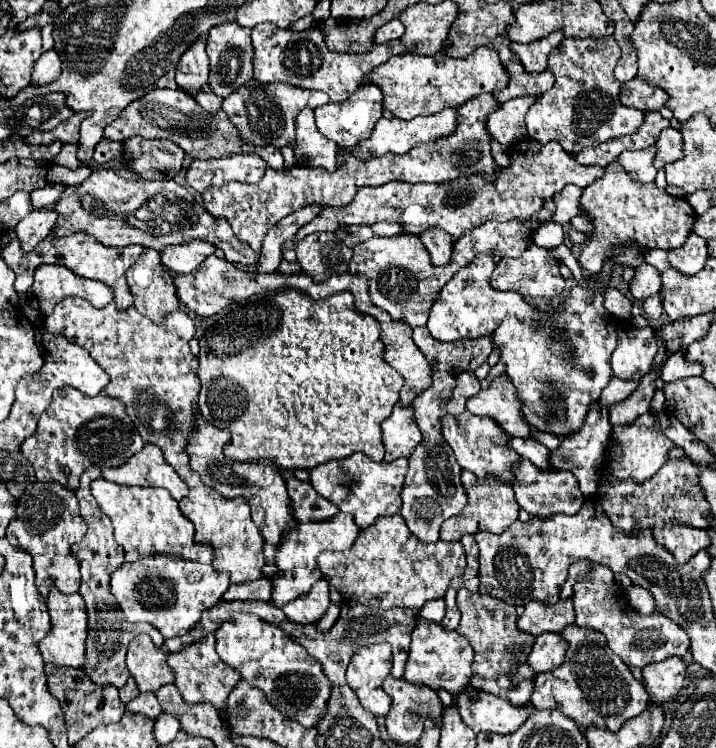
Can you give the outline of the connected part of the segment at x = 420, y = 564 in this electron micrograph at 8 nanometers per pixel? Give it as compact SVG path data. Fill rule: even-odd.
M401 515L379 517L371 527L363 529L355 539L355 545L343 553L321 553L317 559L321 573L329 579L331 587L335 587L347 605L367 605L375 609L391 609L391 607L409 607L421 609L425 601L443 597L451 579L461 577L465 571L465 551L459 541L447 543L421 543L405 525Z

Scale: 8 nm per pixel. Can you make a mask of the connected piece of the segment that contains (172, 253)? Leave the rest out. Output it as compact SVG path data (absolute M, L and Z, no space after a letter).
M191 241L183 245L167 245L161 251L161 263L173 273L191 273L209 257L215 247L207 241Z

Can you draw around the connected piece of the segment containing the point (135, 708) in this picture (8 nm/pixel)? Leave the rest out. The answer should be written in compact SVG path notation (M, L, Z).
M141 693L133 701L129 701L127 713L141 713L141 715L147 715L151 719L157 719L161 715L161 709L159 709L159 703L155 699L155 693Z

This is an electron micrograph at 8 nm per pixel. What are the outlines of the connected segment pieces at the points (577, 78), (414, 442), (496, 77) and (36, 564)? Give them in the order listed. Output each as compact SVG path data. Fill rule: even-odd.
M613 37L563 39L559 49L549 57L549 71L555 75L555 85L527 111L525 125L529 137L539 143L557 141L567 153L575 155L583 147L637 133L643 125L645 113L625 107L619 101L621 83L613 75L613 67L619 57L621 49Z
M397 403L393 407L393 413L383 421L381 431L385 445L385 461L393 461L397 457L411 457L411 453L421 441L421 431L415 425L413 405Z
M477 47L465 59L455 59L445 53L435 53L431 57L421 57L415 53L395 55L365 75L363 83L365 81L371 81L383 91L383 105L395 117L413 119L417 115L439 113L443 107L459 107L481 93L499 91L507 87L509 73L501 65L495 49Z
M33 483L25 489L23 497L17 499L17 519L7 527L7 539L13 547L31 553L35 585L45 599L51 587L57 587L65 593L79 591L79 563L71 553L71 545L81 541L85 531L87 525L79 517L77 497L73 491L63 489L63 485Z

